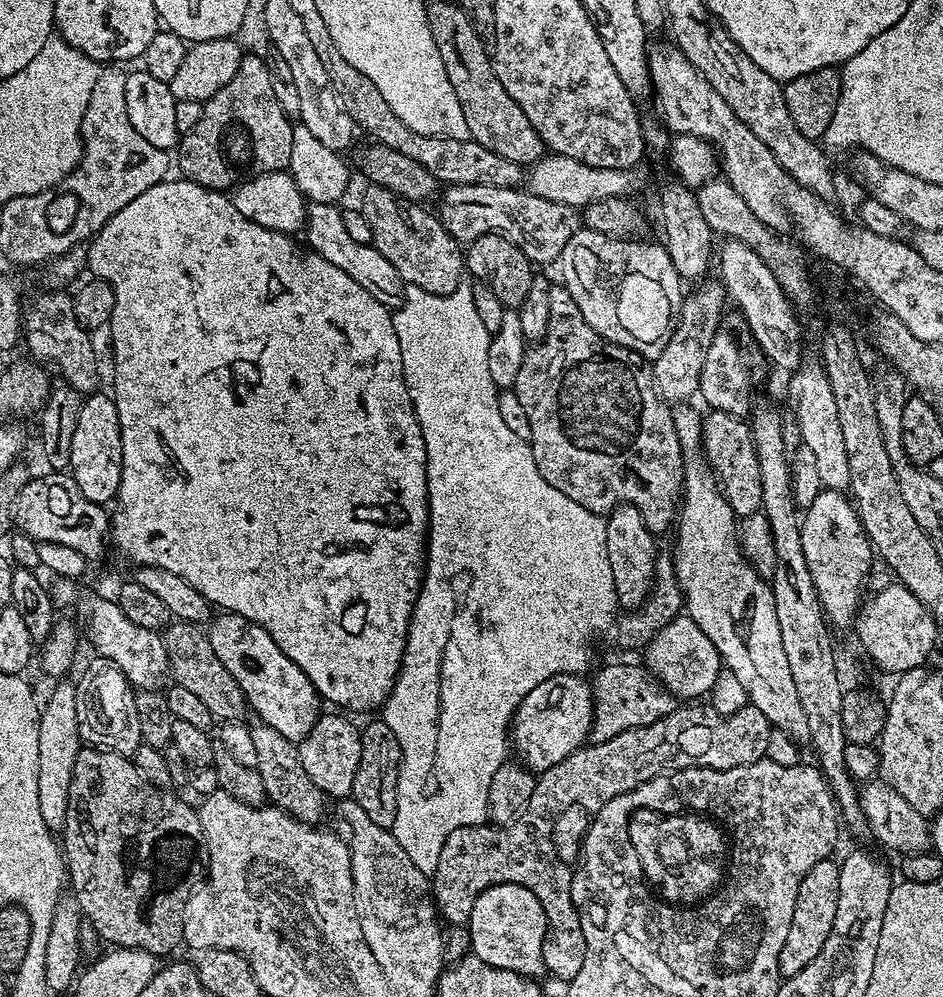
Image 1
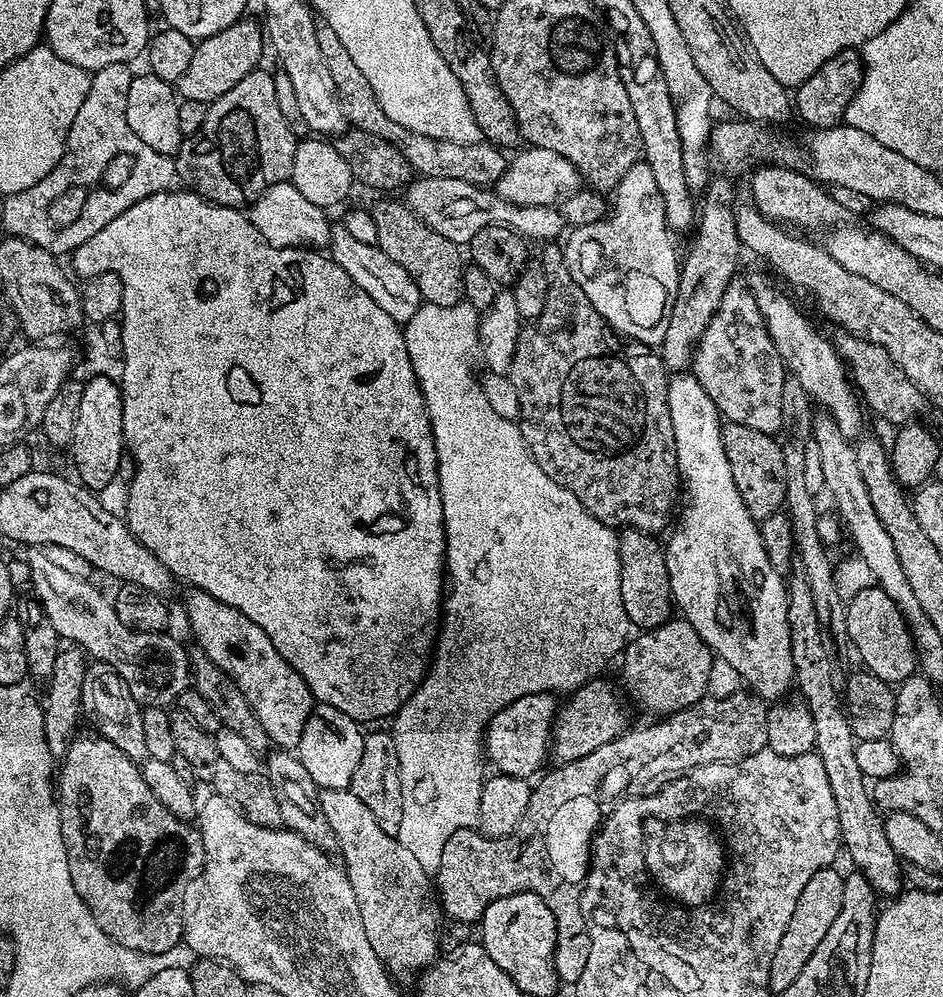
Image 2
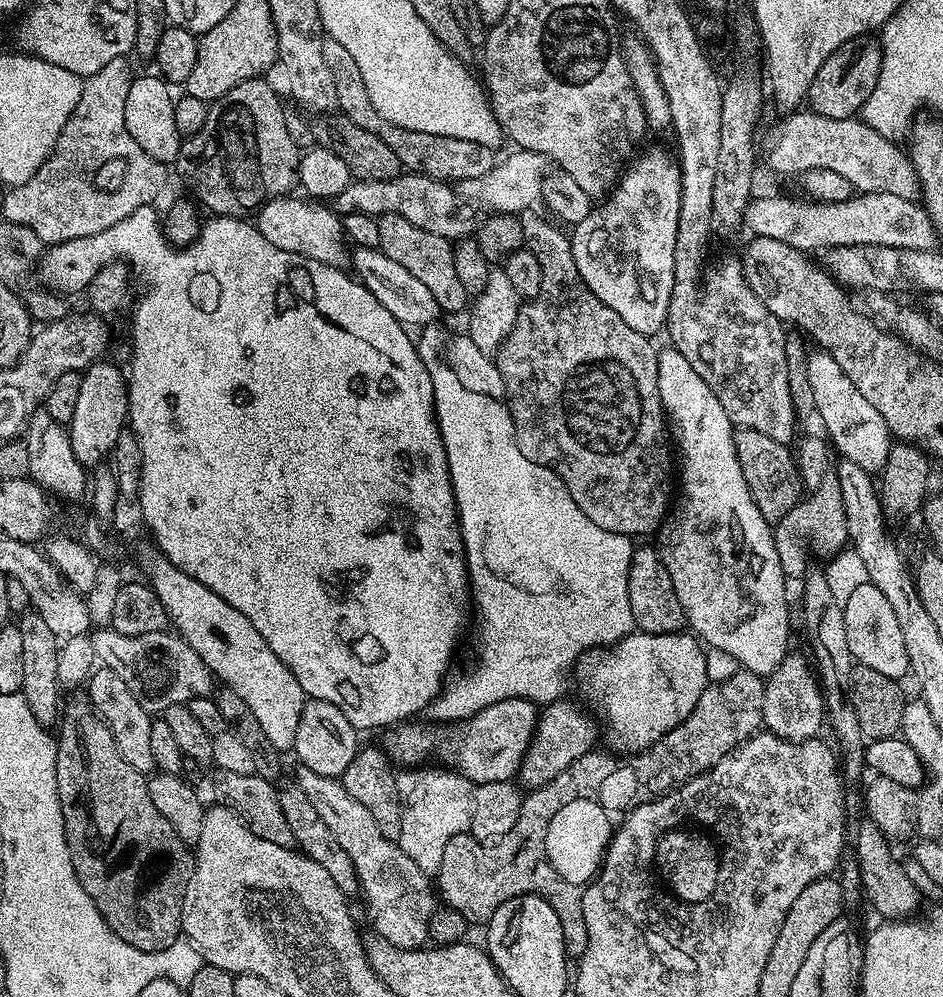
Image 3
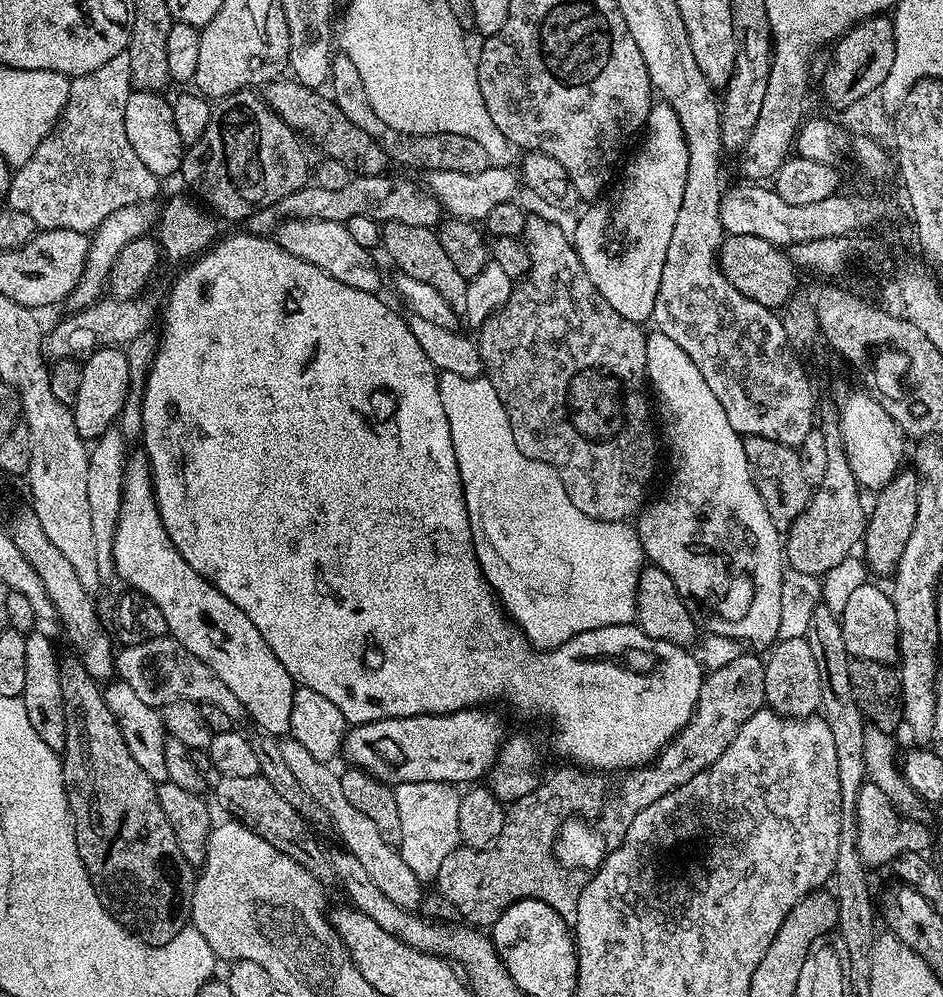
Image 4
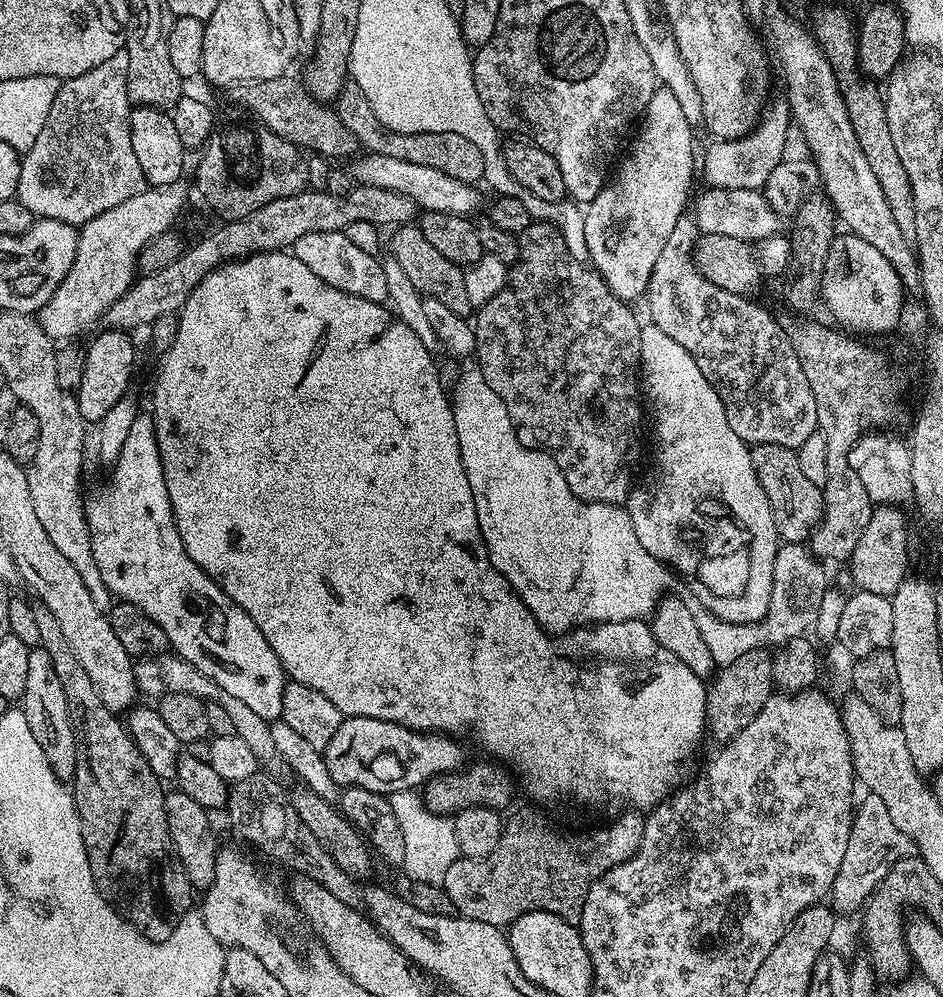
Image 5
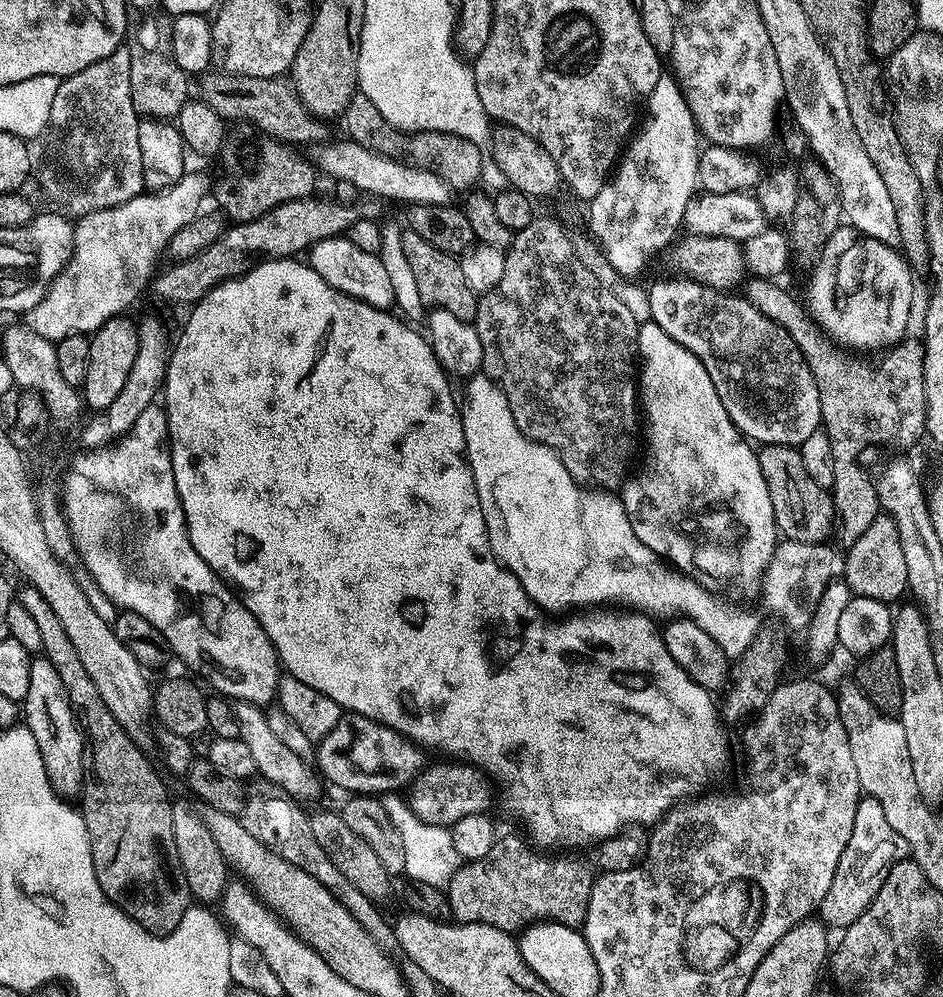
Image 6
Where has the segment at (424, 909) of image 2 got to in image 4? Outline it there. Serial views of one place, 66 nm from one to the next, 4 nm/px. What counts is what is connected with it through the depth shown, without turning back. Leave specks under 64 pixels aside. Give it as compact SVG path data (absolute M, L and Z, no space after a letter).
M281 739L280 749L282 750L282 759L286 762L290 774L294 774L294 779L302 785L302 790L306 790L306 794L310 794L310 798L314 798L314 802L318 802L327 823L329 825L332 823L333 830L340 835L339 843L350 854L354 854L354 858L358 858L358 862L362 862L362 866L365 868L366 874L370 874L374 886L378 886L378 890L382 890L382 894L386 894L386 898L390 898L390 902L409 910L419 909L422 899L421 880L414 874L414 870L410 870L410 866L406 866L406 862L402 862L399 847L388 844L382 838L382 834L378 834L374 822L370 822L370 818L366 818L366 814L362 814L362 810L354 810L353 804L346 799L342 790L340 772L332 769L331 763L314 758L314 754L310 754L310 750L306 750L306 746L302 746L302 742L297 740Z

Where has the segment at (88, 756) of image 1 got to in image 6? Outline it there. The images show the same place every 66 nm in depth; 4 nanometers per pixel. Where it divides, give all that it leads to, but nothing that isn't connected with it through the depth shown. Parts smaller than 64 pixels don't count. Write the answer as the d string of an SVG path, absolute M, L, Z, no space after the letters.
M24 586L21 592L19 589L18 603L34 618L42 638L40 652L62 677L76 722L90 745L90 771L84 782L82 815L90 834L98 886L102 886L108 900L146 931L173 932L190 907L190 897L174 846L174 825L170 819L173 801L168 800L168 788L155 766L144 757L145 749L128 737L114 714L110 714L106 702L102 702L102 694L98 694L90 674L86 674L50 602L36 588Z

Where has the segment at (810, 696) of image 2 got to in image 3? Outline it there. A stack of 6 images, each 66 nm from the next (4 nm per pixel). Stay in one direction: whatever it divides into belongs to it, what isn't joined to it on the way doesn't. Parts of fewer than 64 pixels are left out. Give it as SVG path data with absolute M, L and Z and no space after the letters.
M864 818L861 820L861 824L856 828L856 853L854 853L854 859L860 868L863 895L866 897L867 902L869 900L872 903L873 910L885 921L907 920L915 917L921 911L921 885L919 883L915 884L912 881L911 874L896 861L896 856L892 853L893 845L878 830L878 826L874 826L874 822L870 819Z

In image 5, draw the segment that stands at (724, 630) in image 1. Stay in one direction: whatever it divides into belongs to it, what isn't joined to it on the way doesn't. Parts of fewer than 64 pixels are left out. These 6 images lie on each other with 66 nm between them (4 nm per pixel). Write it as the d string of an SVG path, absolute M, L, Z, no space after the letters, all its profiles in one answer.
M648 322L640 329L640 371L642 377L642 392L646 397L646 404L652 407L652 416L656 419L656 469L652 477L645 484L637 483L633 487L626 507L630 514L630 522L634 524L634 534L638 534L638 542L655 560L660 560L666 566L671 566L677 573L684 576L693 576L698 583L693 586L692 592L704 603L703 607L720 620L728 620L731 624L751 624L760 622L766 616L770 606L771 582L774 578L774 562L778 547L778 537L774 526L774 514L770 514L770 502L766 502L766 494L758 482L758 474L752 465L752 454L749 445L745 444L734 430L730 430L730 422L726 418L726 410L722 406L722 398L710 386L706 374L698 370L698 362L686 350L686 346L678 346L666 330L658 325Z

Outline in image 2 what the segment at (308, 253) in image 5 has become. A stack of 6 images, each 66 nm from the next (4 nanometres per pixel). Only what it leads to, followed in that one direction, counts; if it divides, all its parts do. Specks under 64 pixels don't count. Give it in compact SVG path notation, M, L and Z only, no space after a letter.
M290 182L275 184L265 190L259 198L247 209L248 220L262 234L267 244L276 248L306 248L309 250L324 250L329 247L332 239L333 221L328 221L329 213L311 203Z

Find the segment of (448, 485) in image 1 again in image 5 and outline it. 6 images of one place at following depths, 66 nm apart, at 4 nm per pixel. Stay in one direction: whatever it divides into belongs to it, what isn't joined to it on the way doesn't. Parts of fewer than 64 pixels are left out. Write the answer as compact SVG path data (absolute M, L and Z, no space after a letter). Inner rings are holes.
M480 371L466 373L457 382L456 393L453 391L450 399L454 426L458 430L458 446L474 494L478 526L488 557L510 582L530 614L534 614L541 628L549 634L563 634L610 620L651 617L667 593L664 591L671 586L673 573L638 542L627 507L589 504L576 497L570 486L566 486L564 472L551 454L518 442L516 428L510 422L510 414L506 414L506 406L502 406L502 398L490 390L490 382L486 382ZM412 790L393 792L388 796L388 801L394 810L394 818L398 818L398 826L402 826L402 839L406 841L406 858L402 871L409 876L409 881L440 884L446 870L450 870L450 866L454 866L454 862L461 857L451 819L435 816L425 806L423 799Z

